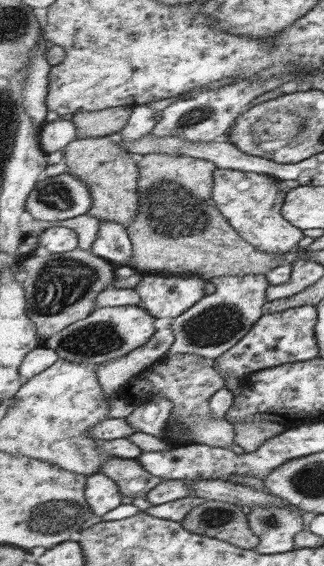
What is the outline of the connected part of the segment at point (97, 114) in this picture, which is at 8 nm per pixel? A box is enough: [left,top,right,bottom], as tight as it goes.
[72,104,134,138]

